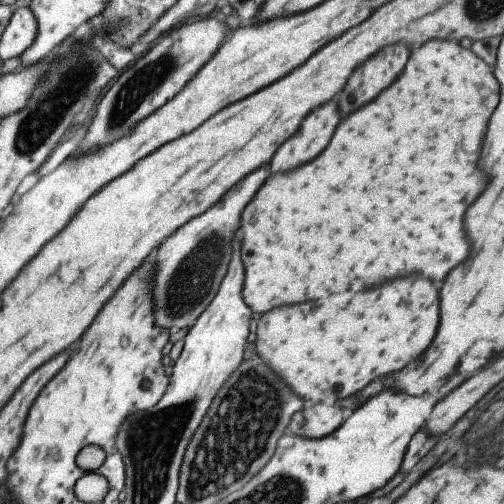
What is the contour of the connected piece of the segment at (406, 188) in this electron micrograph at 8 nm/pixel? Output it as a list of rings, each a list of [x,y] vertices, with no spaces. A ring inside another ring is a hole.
[[[427,40],[419,48],[411,50],[405,68],[393,80],[393,84],[389,84],[383,92],[379,92],[373,98],[373,102],[367,102],[363,108],[357,108],[357,112],[347,114],[337,124],[329,144],[325,146],[325,150],[317,158],[313,158],[309,164],[297,166],[289,172],[281,172],[277,176],[271,174],[240,214],[238,237],[240,259],[244,268],[241,294],[243,302],[250,308],[250,312],[263,314],[275,306],[281,306],[281,304],[305,302],[311,298],[311,294],[317,296],[325,290],[327,290],[327,294],[343,292],[349,286],[353,286],[355,282],[357,282],[357,288],[367,288],[367,286],[379,284],[383,280],[407,276],[413,272],[425,274],[433,284],[437,284],[437,290],[439,290],[439,286],[441,286],[439,282],[445,278],[445,274],[451,268],[455,268],[459,262],[463,262],[469,252],[469,246],[467,246],[467,240],[463,234],[463,226],[461,226],[461,218],[463,218],[465,208],[475,200],[475,196],[485,186],[485,176],[475,168],[477,152],[465,152],[463,146],[467,142],[473,142],[477,146],[481,144],[487,120],[493,112],[493,108],[497,106],[497,92],[499,92],[499,88],[497,88],[497,80],[491,74],[491,68],[483,60],[479,60],[471,50],[459,48],[459,44],[451,42],[451,40]]]

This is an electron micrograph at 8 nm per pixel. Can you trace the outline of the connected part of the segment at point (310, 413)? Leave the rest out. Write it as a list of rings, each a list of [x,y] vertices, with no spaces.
[[[311,406],[305,410],[299,410],[291,416],[291,422],[287,424],[287,430],[297,436],[305,438],[323,438],[339,428],[343,416],[337,406]]]

